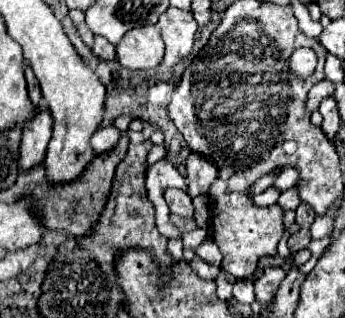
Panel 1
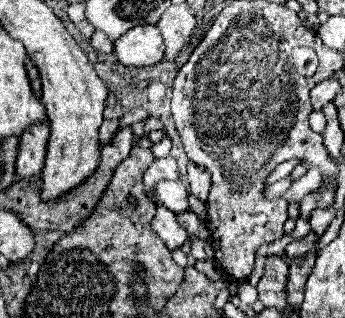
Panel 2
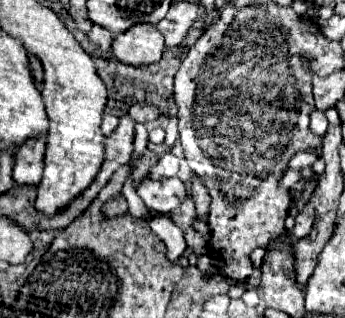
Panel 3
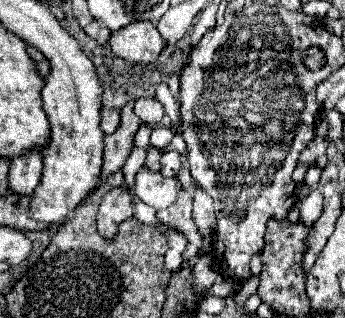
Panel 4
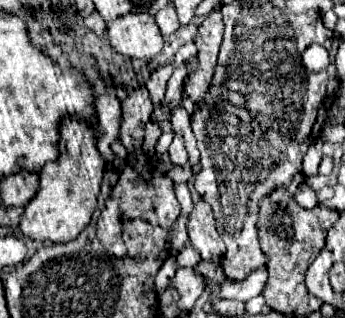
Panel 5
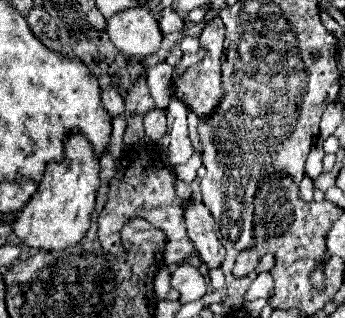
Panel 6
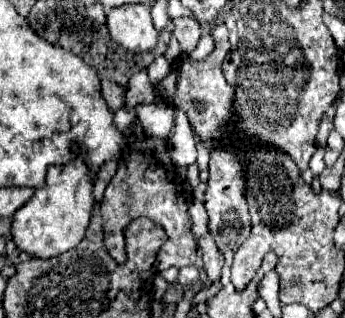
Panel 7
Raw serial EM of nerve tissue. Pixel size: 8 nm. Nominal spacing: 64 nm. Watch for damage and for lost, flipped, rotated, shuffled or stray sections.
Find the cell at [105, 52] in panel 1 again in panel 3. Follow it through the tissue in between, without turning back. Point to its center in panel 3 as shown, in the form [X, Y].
[99, 36]

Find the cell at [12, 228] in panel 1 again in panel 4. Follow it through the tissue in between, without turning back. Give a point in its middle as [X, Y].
[1, 244]

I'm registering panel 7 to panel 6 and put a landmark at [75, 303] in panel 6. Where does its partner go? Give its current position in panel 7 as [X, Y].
[75, 303]

